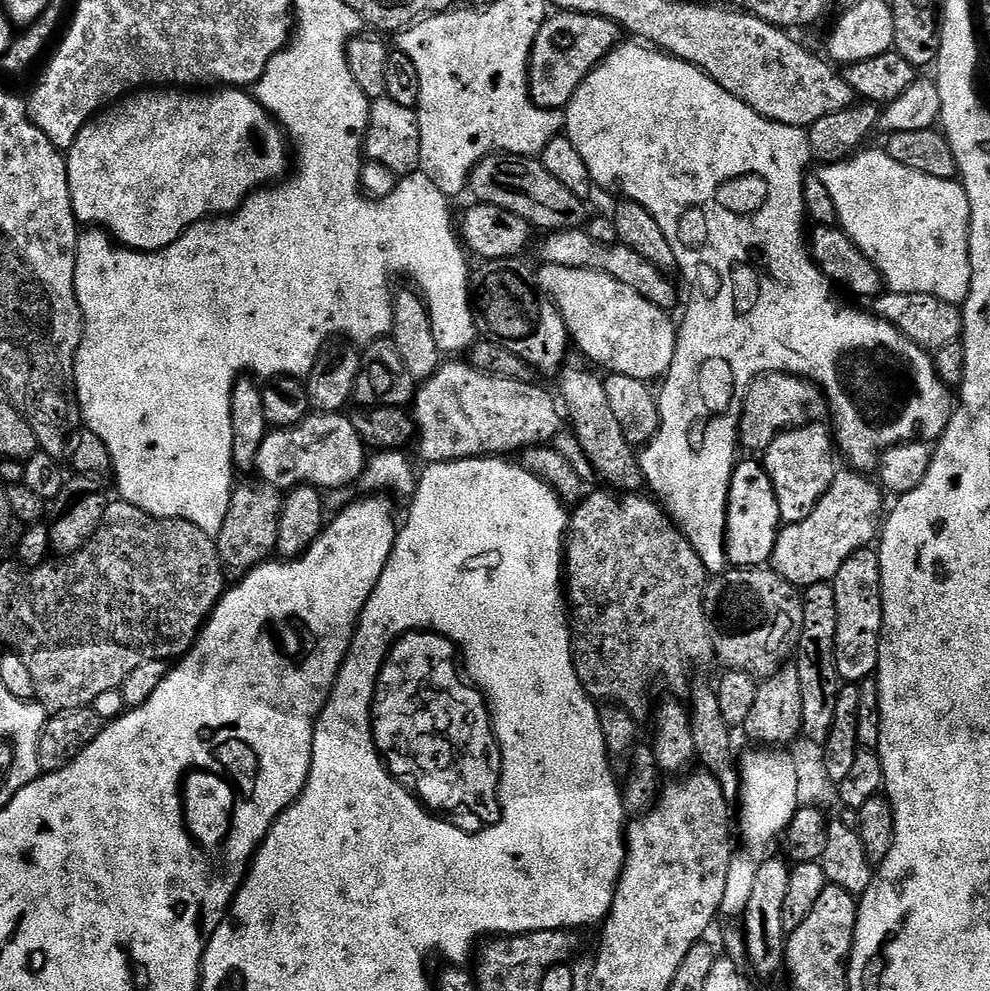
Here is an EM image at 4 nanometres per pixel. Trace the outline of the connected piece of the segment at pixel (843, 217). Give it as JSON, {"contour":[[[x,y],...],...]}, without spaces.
{"contour":[[[887,150],[880,152],[857,151],[848,157],[847,160],[828,162],[823,165],[820,172],[820,184],[828,191],[832,199],[832,208],[836,211],[839,227],[868,255],[877,270],[880,271],[883,283],[894,292],[909,292],[910,294],[930,294],[947,304],[963,305],[964,299],[968,296],[970,282],[972,281],[972,263],[968,253],[968,235],[970,234],[970,198],[966,194],[963,183],[959,179],[943,180],[930,174],[922,174],[913,168],[902,166]]]}

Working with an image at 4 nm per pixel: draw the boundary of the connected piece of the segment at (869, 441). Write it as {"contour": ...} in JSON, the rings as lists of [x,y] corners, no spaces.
{"contour":[[[624,42],[613,48],[580,83],[564,112],[564,128],[567,138],[582,156],[582,161],[585,162],[593,185],[597,189],[620,188],[621,197],[640,204],[653,215],[654,221],[658,222],[666,242],[673,250],[675,267],[680,268],[681,274],[688,279],[688,284],[692,287],[692,297],[689,298],[688,309],[684,312],[684,321],[679,321],[678,324],[674,362],[667,376],[663,377],[659,385],[660,390],[658,388],[659,428],[639,449],[638,472],[644,475],[644,480],[648,483],[647,491],[671,516],[673,524],[688,539],[690,546],[694,546],[698,558],[702,558],[702,566],[709,574],[719,574],[725,571],[728,564],[726,518],[732,471],[738,463],[736,452],[738,453],[742,401],[749,384],[756,377],[763,376],[765,372],[791,372],[794,376],[805,377],[813,384],[817,384],[824,393],[826,412],[830,420],[832,416],[832,428],[836,431],[836,440],[840,443],[841,450],[848,452],[855,446],[856,440],[865,440],[865,444],[860,444],[856,448],[856,460],[860,464],[875,465],[882,450],[892,447],[893,444],[912,442],[917,437],[928,438],[924,436],[938,438],[948,424],[954,400],[953,397],[952,400],[948,397],[947,386],[939,380],[941,377],[938,375],[933,357],[919,344],[915,344],[913,340],[900,333],[889,320],[882,320],[875,314],[867,316],[856,308],[839,308],[836,305],[836,296],[832,293],[833,281],[824,275],[820,265],[812,259],[809,245],[806,243],[806,228],[804,232],[804,167],[807,166],[808,160],[810,161],[807,131],[768,120],[750,106],[746,106],[746,102],[734,98],[734,94],[724,91],[724,87],[711,80],[702,69],[663,51],[653,50],[643,43],[632,43],[636,44]]]}

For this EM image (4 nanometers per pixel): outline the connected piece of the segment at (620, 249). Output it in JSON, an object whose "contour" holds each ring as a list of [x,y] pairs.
{"contour":[[[552,230],[540,244],[540,256],[548,266],[570,266],[571,268],[593,268],[599,272],[610,274],[618,282],[630,286],[638,294],[642,294],[652,304],[669,306],[676,300],[676,288],[667,280],[665,273],[646,258],[640,256],[630,246],[621,242],[603,245],[588,236],[584,230]]]}

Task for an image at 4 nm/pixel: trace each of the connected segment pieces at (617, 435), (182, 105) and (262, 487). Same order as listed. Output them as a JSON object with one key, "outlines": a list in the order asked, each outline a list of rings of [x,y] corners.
{"outlines":[[[[578,356],[569,357],[559,371],[560,392],[570,430],[577,438],[583,454],[601,478],[622,480],[634,472],[634,454],[631,445],[624,438],[623,430],[612,412],[605,392],[603,379],[588,372],[585,361]]],[[[156,86],[151,90],[133,91],[93,116],[84,125],[82,131],[76,135],[72,147],[66,152],[70,202],[77,221],[81,225],[101,224],[102,227],[108,228],[107,235],[117,245],[137,252],[156,252],[160,248],[170,246],[191,224],[196,224],[199,220],[215,218],[221,214],[231,214],[244,203],[247,196],[252,195],[261,186],[268,186],[279,181],[290,168],[289,141],[280,125],[276,123],[272,113],[266,111],[259,100],[253,98],[249,93],[248,97],[244,92],[247,91],[181,90],[176,86]]],[[[259,478],[248,480],[245,484],[237,483],[233,487],[230,510],[226,510],[226,522],[222,522],[222,530],[214,538],[220,563],[229,573],[249,572],[251,568],[265,563],[276,552],[281,503],[281,489]]]]}

